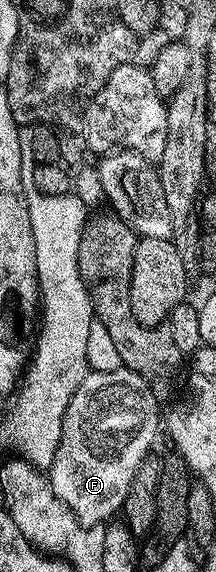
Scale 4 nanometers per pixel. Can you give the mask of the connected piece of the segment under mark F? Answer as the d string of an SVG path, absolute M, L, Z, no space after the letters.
M121 366L115 372L88 370L85 381L73 393L73 401L65 409L65 421L61 429L61 445L49 468L53 493L69 505L71 512L86 527L97 527L114 520L122 512L123 502L133 482L138 467L148 458L151 442L161 431L160 400L153 397L149 385L137 373Z

